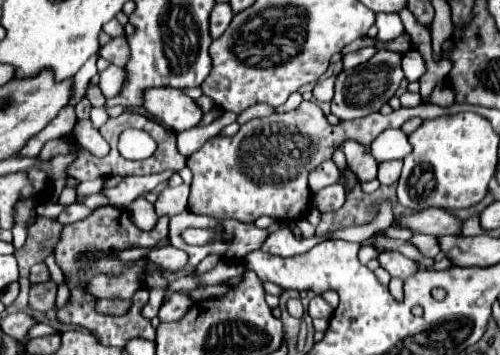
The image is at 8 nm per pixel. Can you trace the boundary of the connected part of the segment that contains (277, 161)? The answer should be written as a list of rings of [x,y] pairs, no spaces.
[[[303,101],[289,113],[251,119],[239,127],[235,137],[215,135],[187,159],[187,167],[193,173],[189,211],[211,215],[215,219],[237,219],[243,223],[253,223],[261,215],[269,215],[279,223],[299,221],[311,207],[311,191],[307,185],[309,173],[323,161],[331,159],[343,141],[353,139],[371,145],[381,131],[401,127],[409,117],[417,115],[421,119],[433,119],[465,109],[471,107],[451,105],[443,109],[437,105],[417,105],[411,109],[401,107],[391,115],[373,113],[331,125],[315,101]]]

